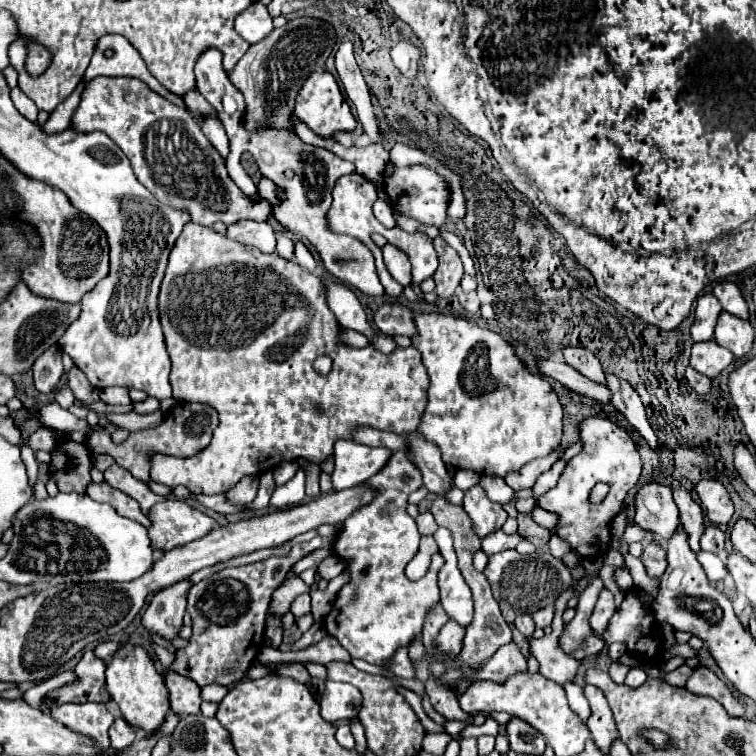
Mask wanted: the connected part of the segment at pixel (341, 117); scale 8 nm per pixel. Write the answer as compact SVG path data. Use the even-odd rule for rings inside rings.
M329 71L311 73L305 79L295 97L295 113L297 117L301 117L301 121L305 121L305 125L309 125L309 129L313 129L321 137L331 137L335 131L353 131L357 125L355 117L351 115L351 107L339 89L337 79Z

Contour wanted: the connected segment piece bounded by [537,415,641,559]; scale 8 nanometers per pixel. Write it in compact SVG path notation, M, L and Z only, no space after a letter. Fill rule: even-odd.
M601 415L587 417L579 423L579 439L583 441L583 449L565 465L565 471L561 473L557 485L537 499L537 505L547 511L559 513L557 535L569 541L571 549L577 551L579 557L587 559L587 557L599 557L609 549L611 541L609 523L619 513L621 503L627 497L629 489L633 489L639 481L641 457L629 433ZM595 483L607 483L611 487L605 501L599 505L591 505L587 501L589 491Z

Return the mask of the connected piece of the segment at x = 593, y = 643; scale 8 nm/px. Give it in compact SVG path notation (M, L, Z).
M591 635L587 639L587 647L583 651L577 651L573 657L575 659L585 659L587 655L599 655L603 649L605 649L605 641L601 637L597 637L597 635Z

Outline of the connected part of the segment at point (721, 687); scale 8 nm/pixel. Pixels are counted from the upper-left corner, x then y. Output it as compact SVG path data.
M697 667L697 669L693 669L693 675L689 677L685 689L689 689L689 691L695 693L695 695L715 697L715 699L725 707L725 711L727 711L731 717L743 717L743 715L745 715L745 709L743 709L741 701L731 695L727 683L721 681L721 679L719 679L715 673L711 673L707 667Z

